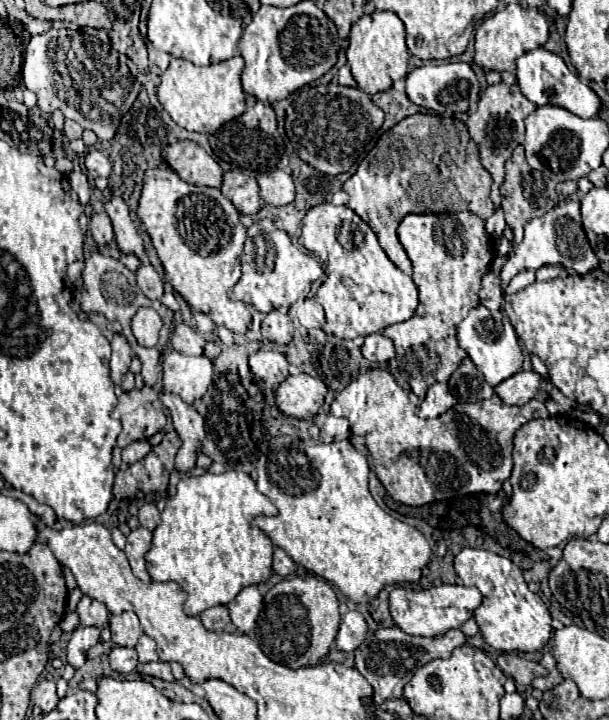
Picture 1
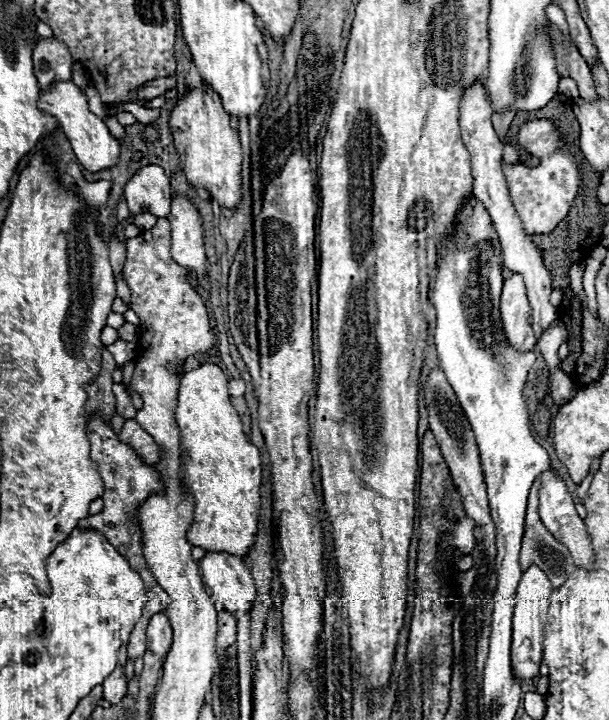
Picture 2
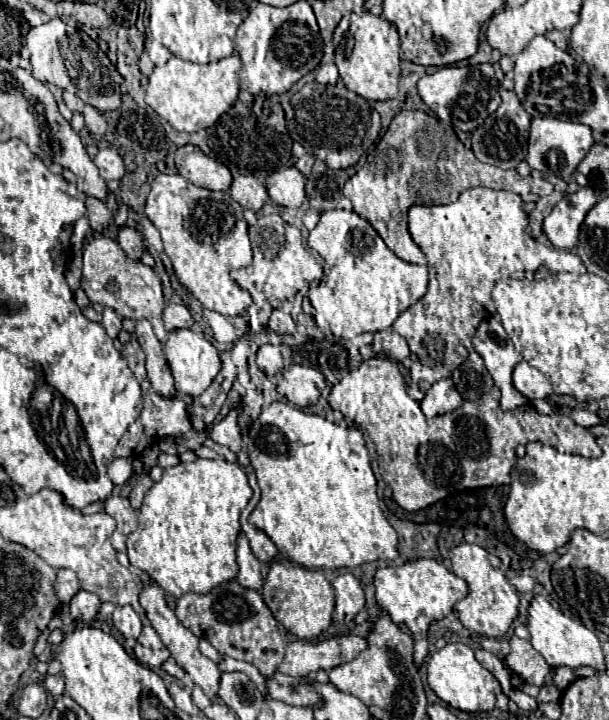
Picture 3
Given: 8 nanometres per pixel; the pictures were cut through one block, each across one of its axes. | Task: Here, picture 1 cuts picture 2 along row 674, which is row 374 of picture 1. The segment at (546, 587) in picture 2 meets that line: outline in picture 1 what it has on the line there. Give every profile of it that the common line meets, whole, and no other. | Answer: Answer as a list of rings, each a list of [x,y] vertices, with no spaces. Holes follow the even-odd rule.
[[[522,370],[522,372],[514,374],[512,378],[500,382],[494,388],[494,392],[500,396],[500,400],[504,404],[522,406],[534,398],[538,388],[540,388],[540,374],[536,374],[534,370],[530,370],[530,372]]]

